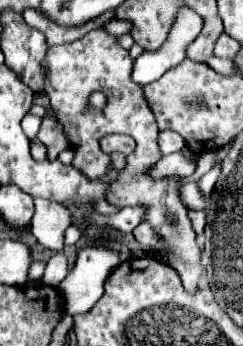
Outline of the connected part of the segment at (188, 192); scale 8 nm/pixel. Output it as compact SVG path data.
M196 182L186 183L181 187L181 201L189 209L206 209L208 201L203 199Z

